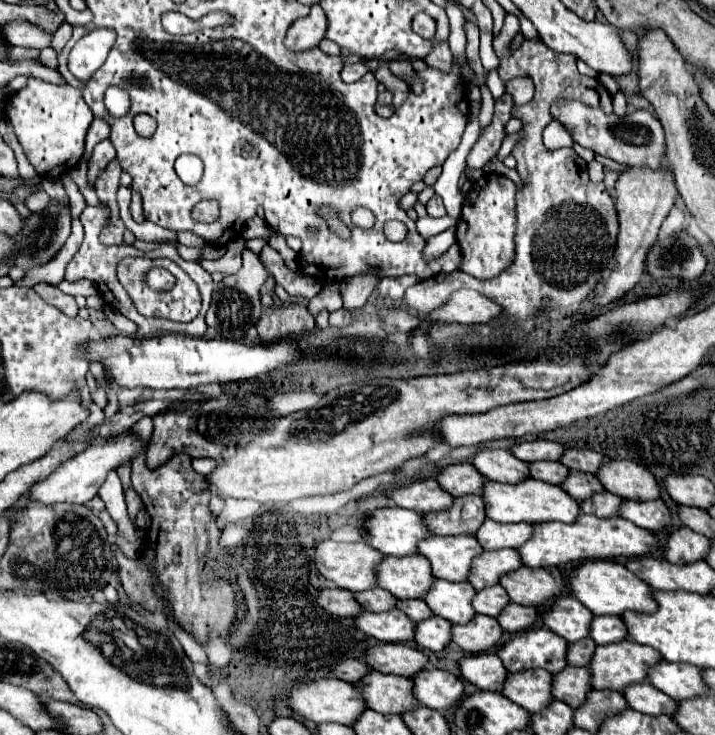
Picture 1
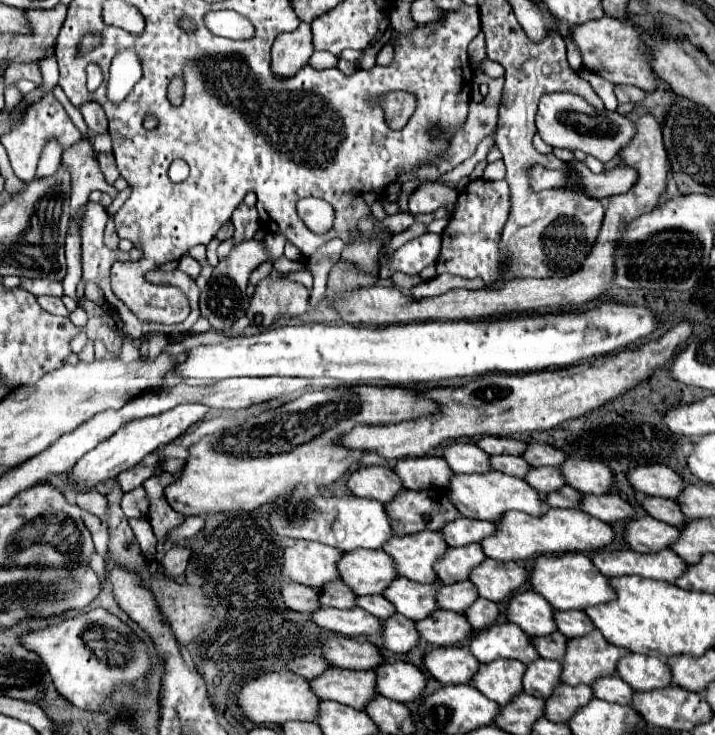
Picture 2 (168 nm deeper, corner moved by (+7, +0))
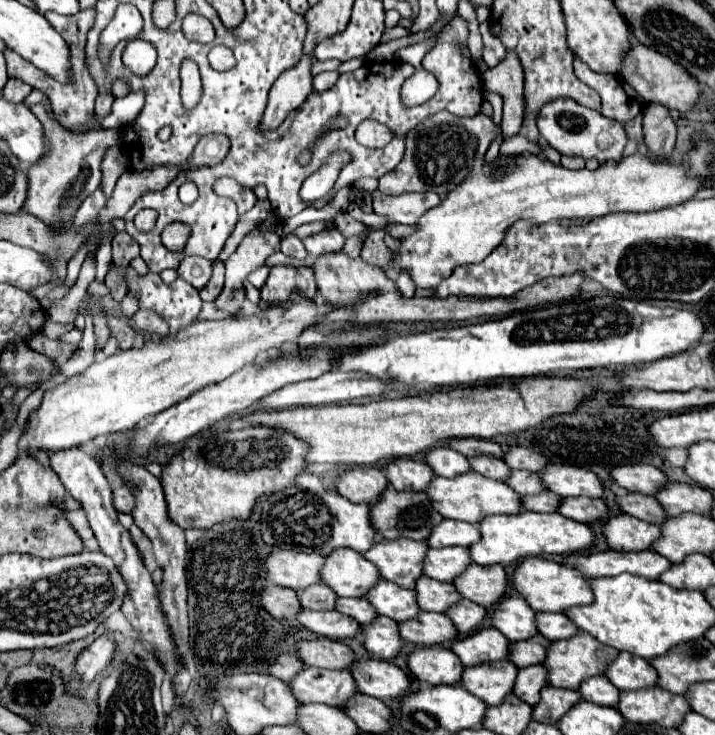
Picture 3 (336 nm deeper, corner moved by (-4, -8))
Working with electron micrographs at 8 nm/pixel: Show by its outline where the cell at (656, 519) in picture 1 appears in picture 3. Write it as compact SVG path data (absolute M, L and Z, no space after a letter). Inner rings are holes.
M565 497L561 499L561 505L557 509L563 517L569 517L579 523L589 523L607 517L607 507L601 499L589 499L589 497Z

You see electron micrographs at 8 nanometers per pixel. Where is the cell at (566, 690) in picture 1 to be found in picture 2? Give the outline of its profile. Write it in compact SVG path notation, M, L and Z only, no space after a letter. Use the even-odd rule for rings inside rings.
M548 659L534 661L532 665L526 667L524 673L524 693L540 699L550 699L554 689L562 683L560 675L562 675L560 661L548 661Z

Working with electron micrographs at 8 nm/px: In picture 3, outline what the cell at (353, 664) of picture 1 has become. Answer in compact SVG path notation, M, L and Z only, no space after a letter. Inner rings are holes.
M277 655L269 665L267 665L267 673L281 679L281 681L291 681L291 677L295 677L295 673L303 669L303 663L295 657L295 655Z

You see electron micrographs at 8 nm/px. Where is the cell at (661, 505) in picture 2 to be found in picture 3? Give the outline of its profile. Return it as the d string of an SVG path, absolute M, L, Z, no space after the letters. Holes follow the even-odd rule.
M627 493L623 497L617 497L617 507L627 513L633 515L641 521L649 521L655 525L661 525L665 521L663 509L661 505L655 501L655 497L651 495L639 495L639 493Z

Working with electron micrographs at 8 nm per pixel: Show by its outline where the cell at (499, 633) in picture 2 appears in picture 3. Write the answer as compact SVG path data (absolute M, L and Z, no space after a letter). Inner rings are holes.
M481 629L467 637L457 637L451 643L451 651L463 661L463 665L481 665L483 661L507 659L509 641L497 629Z

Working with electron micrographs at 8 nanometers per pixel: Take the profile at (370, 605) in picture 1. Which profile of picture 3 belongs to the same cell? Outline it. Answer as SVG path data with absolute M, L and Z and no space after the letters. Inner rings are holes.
M321 583L297 591L297 599L303 609L335 609L335 597L337 595Z

